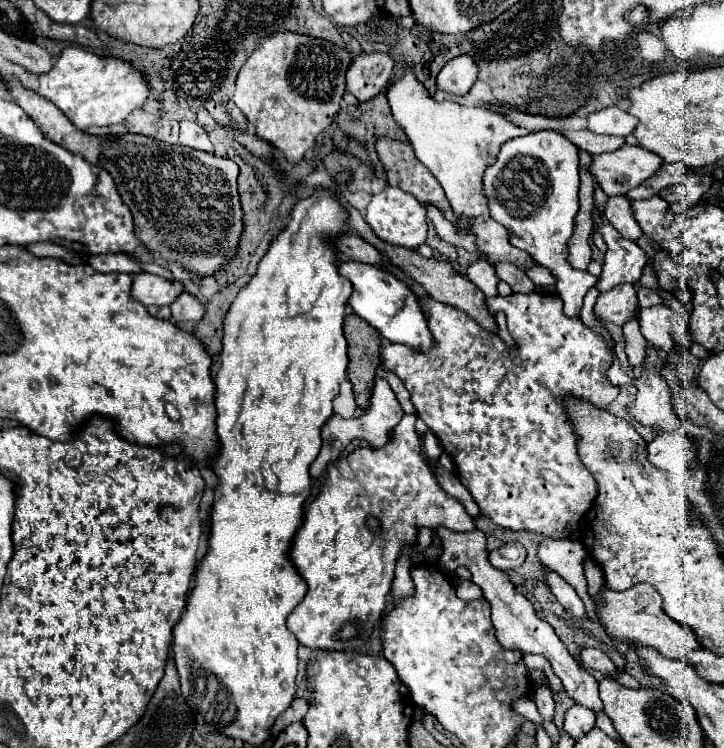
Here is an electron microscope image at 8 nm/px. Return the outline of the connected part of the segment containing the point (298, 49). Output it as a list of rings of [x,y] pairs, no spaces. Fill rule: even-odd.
[[[297,33],[271,35],[261,41],[261,45],[239,69],[233,101],[243,111],[247,123],[257,133],[257,137],[271,143],[273,149],[281,151],[285,159],[295,165],[305,157],[307,151],[315,147],[317,135],[333,123],[341,105],[341,97],[345,93],[345,71],[349,63],[351,55],[345,49],[337,49],[333,43],[325,43],[321,39]]]

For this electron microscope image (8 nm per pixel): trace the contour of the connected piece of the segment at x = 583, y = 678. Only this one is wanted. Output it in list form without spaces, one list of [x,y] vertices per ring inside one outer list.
[[[437,527],[435,529],[435,535],[441,539],[441,545],[443,545],[443,555],[441,555],[441,561],[439,561],[439,567],[441,567],[443,573],[453,575],[459,565],[465,565],[465,567],[471,569],[471,573],[473,573],[473,579],[471,581],[481,587],[483,597],[491,605],[491,619],[493,619],[493,625],[495,625],[497,641],[503,647],[507,647],[507,649],[519,649],[523,653],[537,653],[537,655],[547,657],[549,663],[551,663],[551,667],[553,667],[553,671],[555,671],[555,675],[563,681],[563,687],[569,693],[569,697],[575,699],[577,703],[593,709],[593,711],[601,711],[603,709],[603,703],[599,699],[599,691],[597,691],[597,685],[599,683],[597,683],[597,679],[591,677],[585,669],[581,669],[581,665],[573,659],[573,655],[565,649],[565,645],[557,637],[555,629],[547,621],[543,621],[543,619],[537,617],[535,607],[531,605],[531,601],[525,595],[521,595],[515,589],[515,585],[511,583],[509,575],[505,571],[495,569],[489,563],[483,531],[455,533],[451,529]]]

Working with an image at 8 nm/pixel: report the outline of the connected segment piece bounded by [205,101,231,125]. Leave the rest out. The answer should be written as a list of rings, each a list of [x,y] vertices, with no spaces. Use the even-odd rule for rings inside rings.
[[[207,101],[207,103],[205,103],[205,107],[207,107],[207,111],[209,111],[209,113],[215,117],[215,121],[219,121],[221,125],[231,125],[231,119],[227,117],[225,107],[217,105],[215,101]]]

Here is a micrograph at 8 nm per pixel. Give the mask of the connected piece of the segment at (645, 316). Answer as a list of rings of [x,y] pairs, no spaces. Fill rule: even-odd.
[[[663,303],[639,311],[639,325],[641,325],[643,337],[647,339],[649,345],[665,353],[673,349],[671,321],[673,321],[673,311]]]

